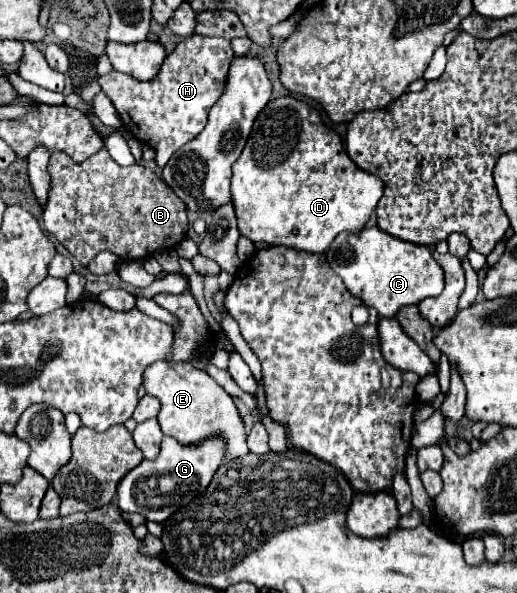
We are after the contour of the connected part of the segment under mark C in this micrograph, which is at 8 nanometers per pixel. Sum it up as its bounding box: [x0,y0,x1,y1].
[325,227,443,317]

